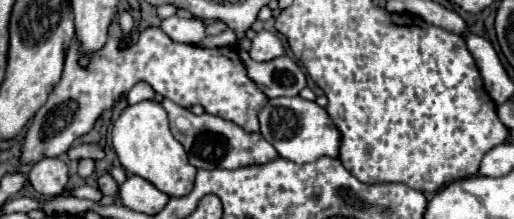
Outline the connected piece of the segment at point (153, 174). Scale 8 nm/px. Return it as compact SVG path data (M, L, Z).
M144 100L140 104L128 106L114 122L112 142L118 160L126 172L142 176L170 198L182 198L192 192L196 168L188 162L184 146L170 134L168 116L164 114L162 104L156 104L154 100Z

